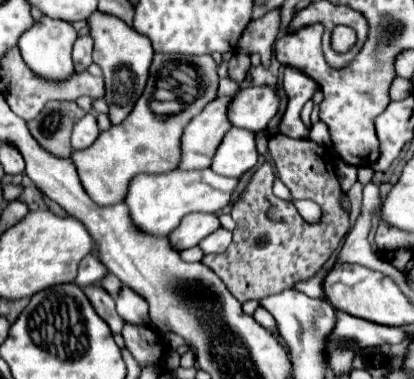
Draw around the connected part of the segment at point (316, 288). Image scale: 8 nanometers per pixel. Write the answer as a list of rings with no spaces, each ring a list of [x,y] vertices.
[[[326,268],[324,272],[318,272],[318,274],[314,274],[314,276],[306,278],[306,280],[300,280],[298,284],[292,286],[292,290],[302,292],[302,294],[306,294],[306,296],[310,296],[310,298],[326,300],[326,294],[324,294],[324,288],[322,288],[322,286],[324,286],[324,278],[326,278],[328,270],[330,270],[330,268]]]

